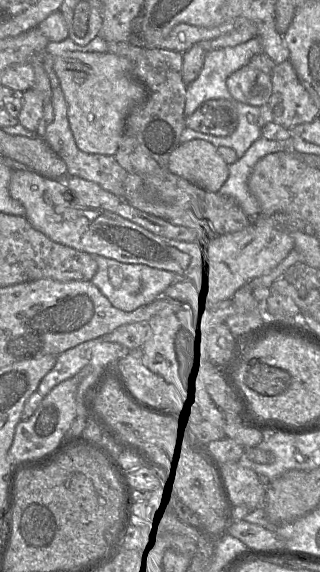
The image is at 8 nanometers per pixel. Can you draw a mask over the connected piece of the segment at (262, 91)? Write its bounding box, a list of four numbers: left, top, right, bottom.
[227,64,272,107]

